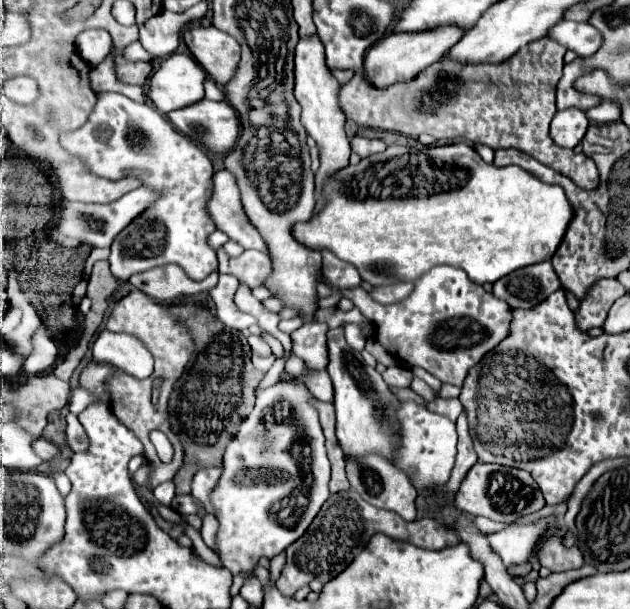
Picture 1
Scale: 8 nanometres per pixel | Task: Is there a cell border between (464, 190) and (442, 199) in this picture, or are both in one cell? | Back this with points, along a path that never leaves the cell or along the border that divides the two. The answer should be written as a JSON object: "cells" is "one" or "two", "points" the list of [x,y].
{"cells":"one","points":[[450,197]]}

